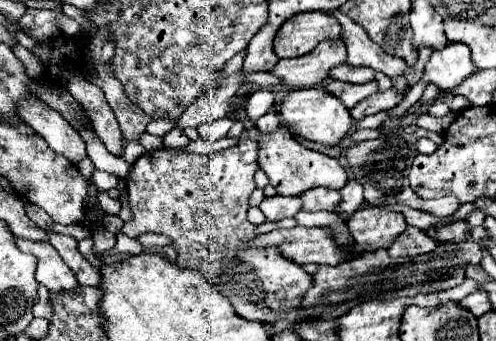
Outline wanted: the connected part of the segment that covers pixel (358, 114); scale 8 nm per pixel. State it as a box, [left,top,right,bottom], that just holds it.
[349,88,405,120]

